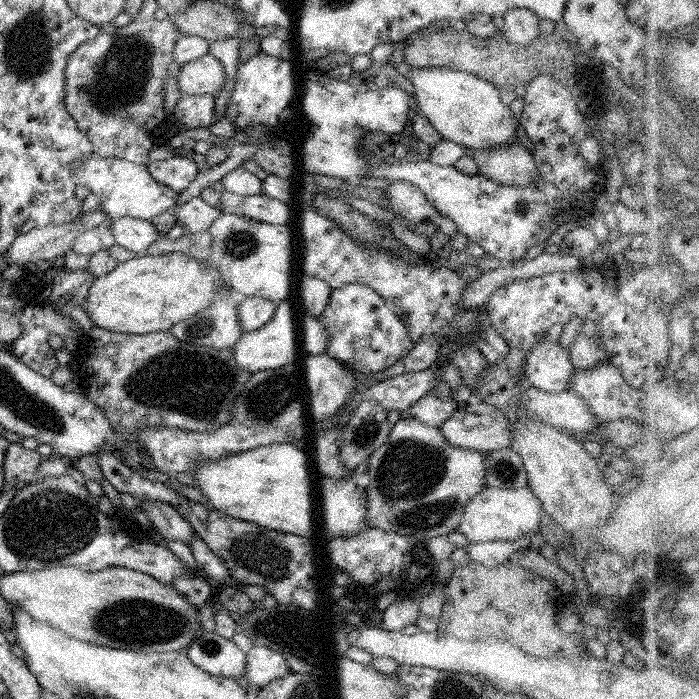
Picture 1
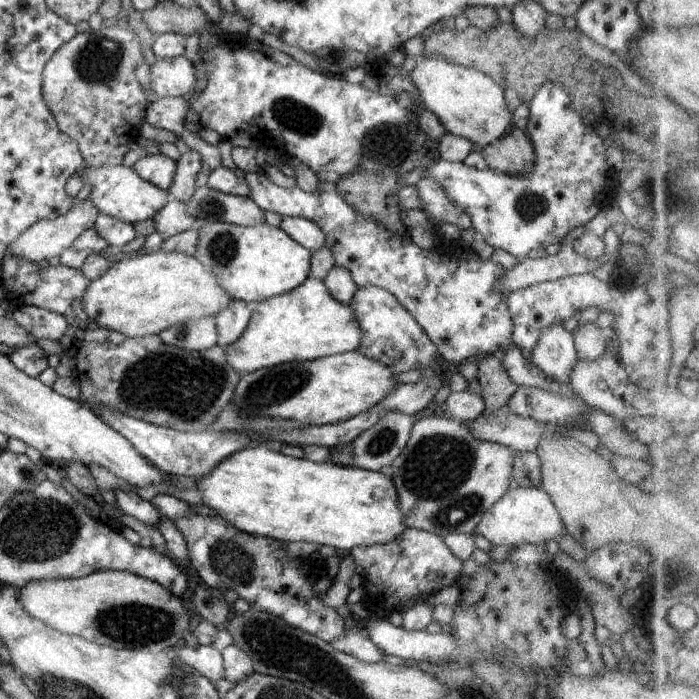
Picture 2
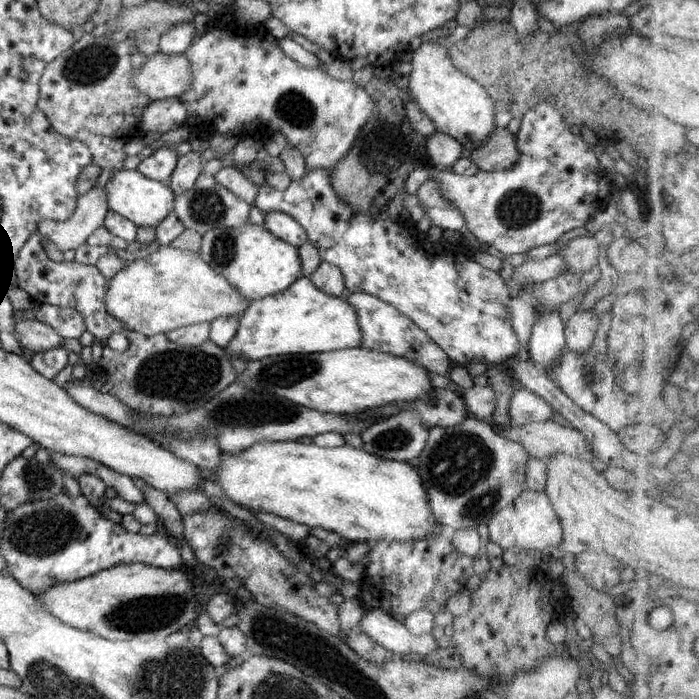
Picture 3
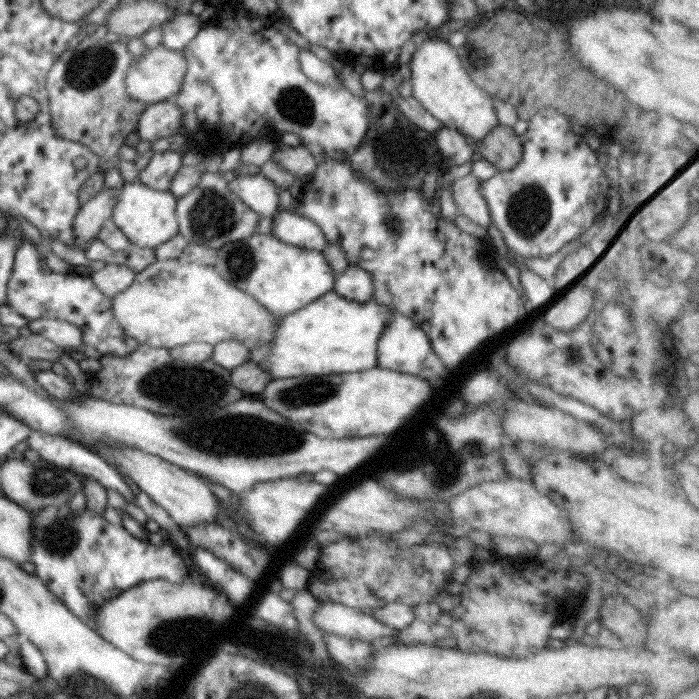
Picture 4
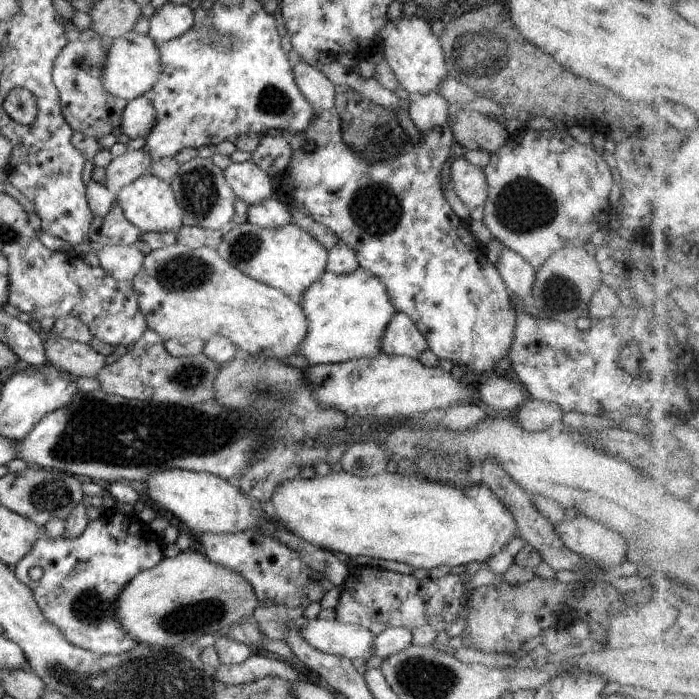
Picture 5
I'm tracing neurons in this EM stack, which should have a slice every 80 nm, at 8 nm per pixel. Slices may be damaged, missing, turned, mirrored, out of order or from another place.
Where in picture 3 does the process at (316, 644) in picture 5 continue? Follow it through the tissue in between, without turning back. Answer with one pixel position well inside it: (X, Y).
(393, 637)

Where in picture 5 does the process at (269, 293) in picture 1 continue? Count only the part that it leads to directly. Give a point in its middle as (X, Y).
(286, 257)

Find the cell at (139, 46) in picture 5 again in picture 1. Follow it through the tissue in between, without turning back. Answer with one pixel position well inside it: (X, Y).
(204, 77)

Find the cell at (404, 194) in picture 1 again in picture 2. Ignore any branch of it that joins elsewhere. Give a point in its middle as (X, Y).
(434, 197)

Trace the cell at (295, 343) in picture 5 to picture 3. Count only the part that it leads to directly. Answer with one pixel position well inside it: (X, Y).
(171, 289)

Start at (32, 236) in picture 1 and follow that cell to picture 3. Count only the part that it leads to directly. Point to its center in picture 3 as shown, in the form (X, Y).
(92, 210)

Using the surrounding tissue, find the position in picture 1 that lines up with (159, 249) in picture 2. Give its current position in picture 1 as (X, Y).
(177, 248)

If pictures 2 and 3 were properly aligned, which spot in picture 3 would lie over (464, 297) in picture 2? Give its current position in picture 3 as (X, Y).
(458, 299)

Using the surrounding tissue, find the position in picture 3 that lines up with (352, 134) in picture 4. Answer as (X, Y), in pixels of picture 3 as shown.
(341, 130)

